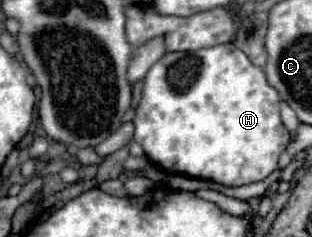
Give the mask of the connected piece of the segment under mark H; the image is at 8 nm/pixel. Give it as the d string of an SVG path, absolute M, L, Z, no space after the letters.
M233 44L197 52L171 52L155 62L143 80L143 94L133 118L133 140L143 146L155 166L169 174L213 180L223 186L245 186L277 170L277 160L289 144L289 132L279 116L279 102L281 98L267 84L263 68L251 64L247 54Z

